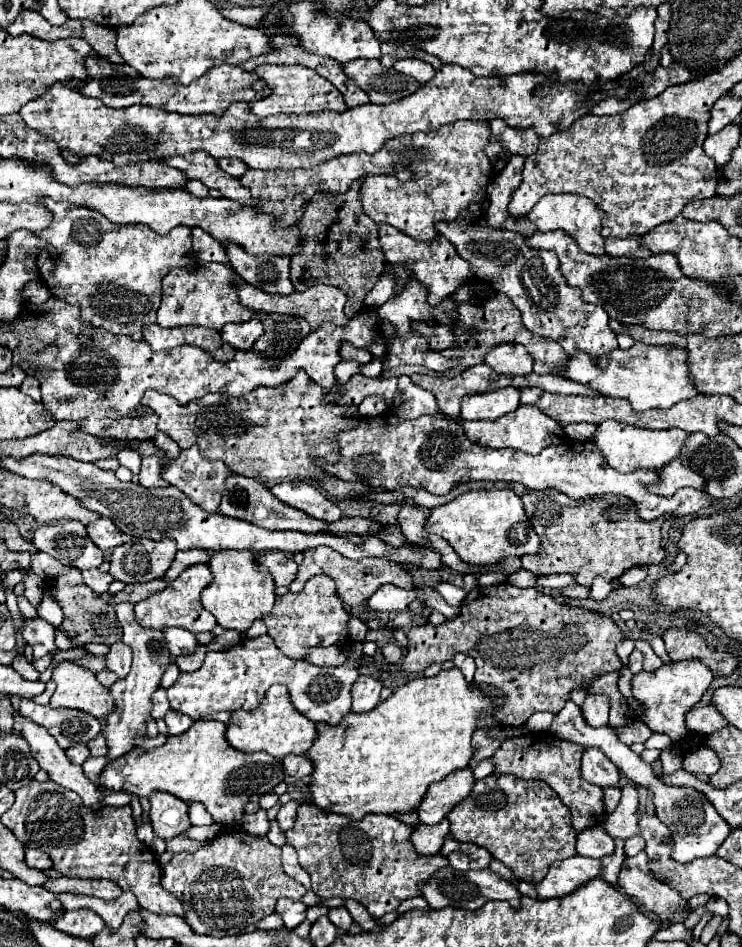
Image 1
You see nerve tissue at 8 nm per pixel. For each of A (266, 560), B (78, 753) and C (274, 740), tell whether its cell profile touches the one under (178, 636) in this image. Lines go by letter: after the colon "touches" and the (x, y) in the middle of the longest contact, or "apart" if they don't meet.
A: apart
B: apart
C: apart

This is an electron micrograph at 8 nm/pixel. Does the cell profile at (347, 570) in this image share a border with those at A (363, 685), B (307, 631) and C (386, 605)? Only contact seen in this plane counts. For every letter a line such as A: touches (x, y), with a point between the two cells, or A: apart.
A: apart
B: touches (332, 581)
C: touches (391, 584)

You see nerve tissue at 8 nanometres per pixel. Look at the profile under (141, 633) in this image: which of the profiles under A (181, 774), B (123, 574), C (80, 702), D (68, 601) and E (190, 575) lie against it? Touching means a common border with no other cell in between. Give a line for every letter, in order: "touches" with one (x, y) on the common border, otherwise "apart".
A: touches (123, 755)
B: apart
C: touches (115, 704)
D: touches (119, 622)
E: touches (142, 624)

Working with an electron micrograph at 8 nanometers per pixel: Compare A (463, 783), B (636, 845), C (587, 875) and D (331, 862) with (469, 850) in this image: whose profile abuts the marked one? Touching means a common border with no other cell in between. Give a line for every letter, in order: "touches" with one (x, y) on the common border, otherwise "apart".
A: apart
B: apart
C: apart
D: touches (445, 858)

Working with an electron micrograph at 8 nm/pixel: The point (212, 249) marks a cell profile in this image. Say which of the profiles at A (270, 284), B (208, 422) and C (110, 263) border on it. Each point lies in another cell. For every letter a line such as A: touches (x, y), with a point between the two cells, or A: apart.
A: touches (228, 258)
B: apart
C: touches (192, 245)

